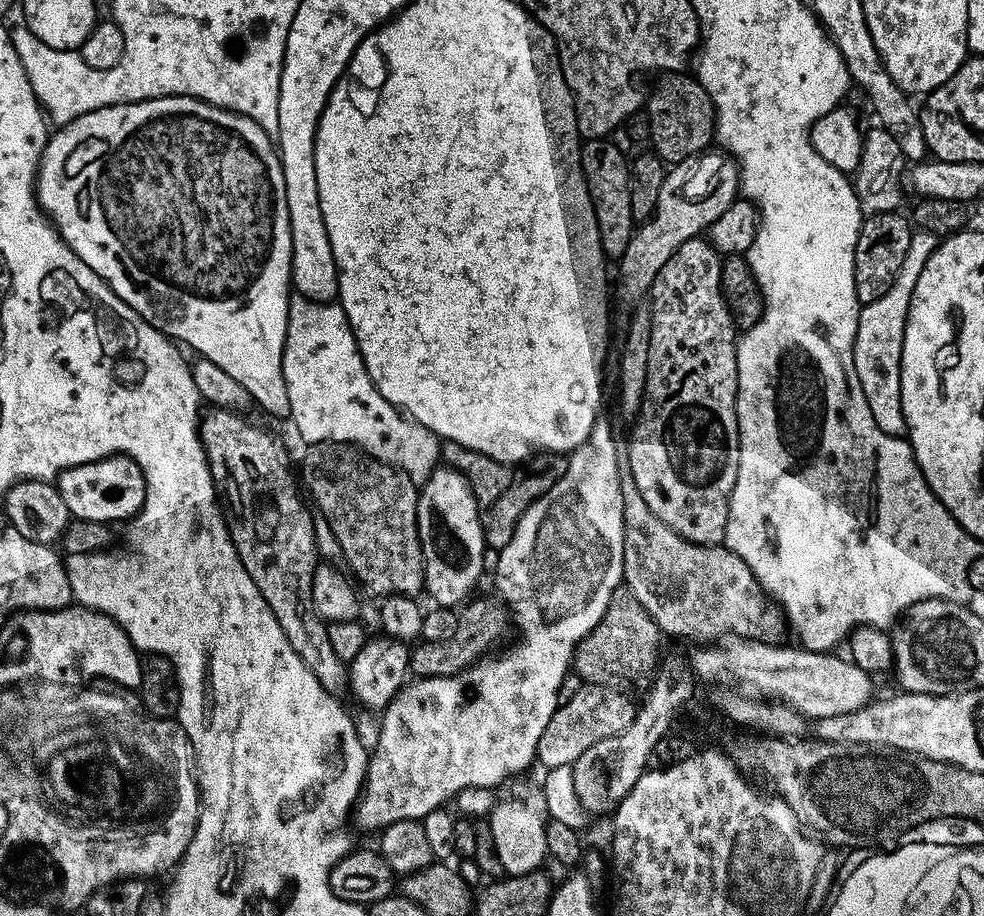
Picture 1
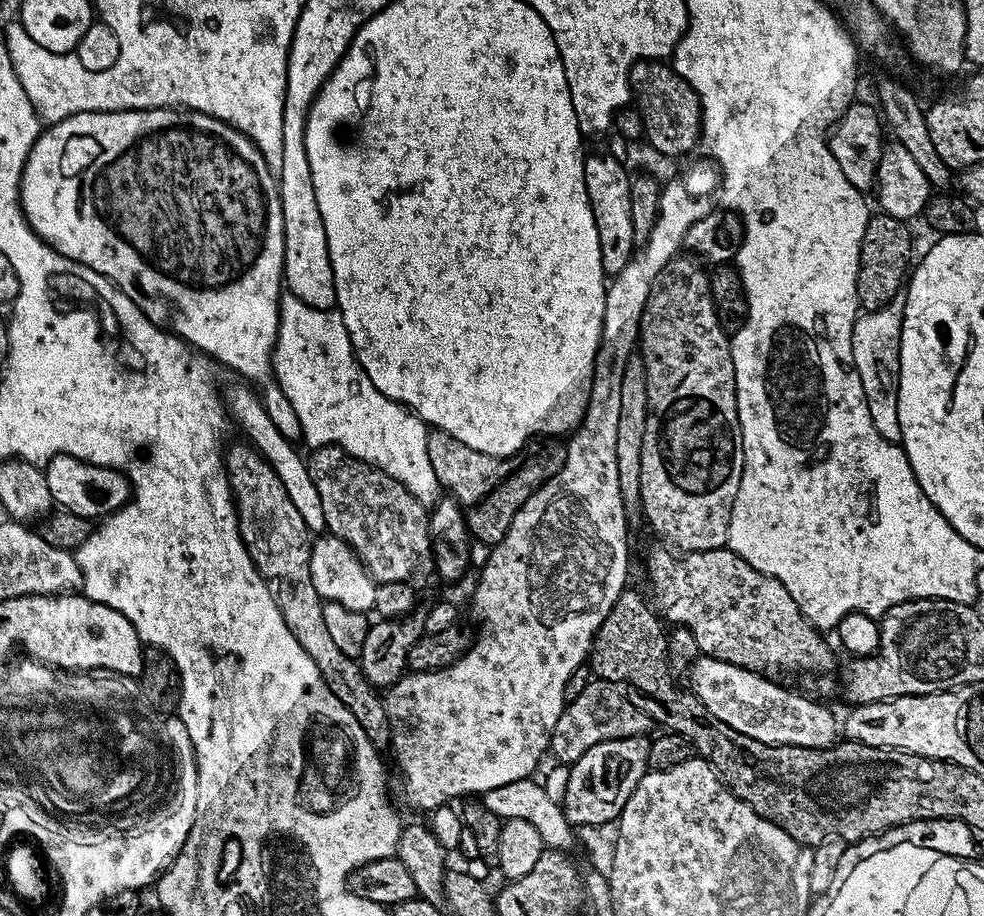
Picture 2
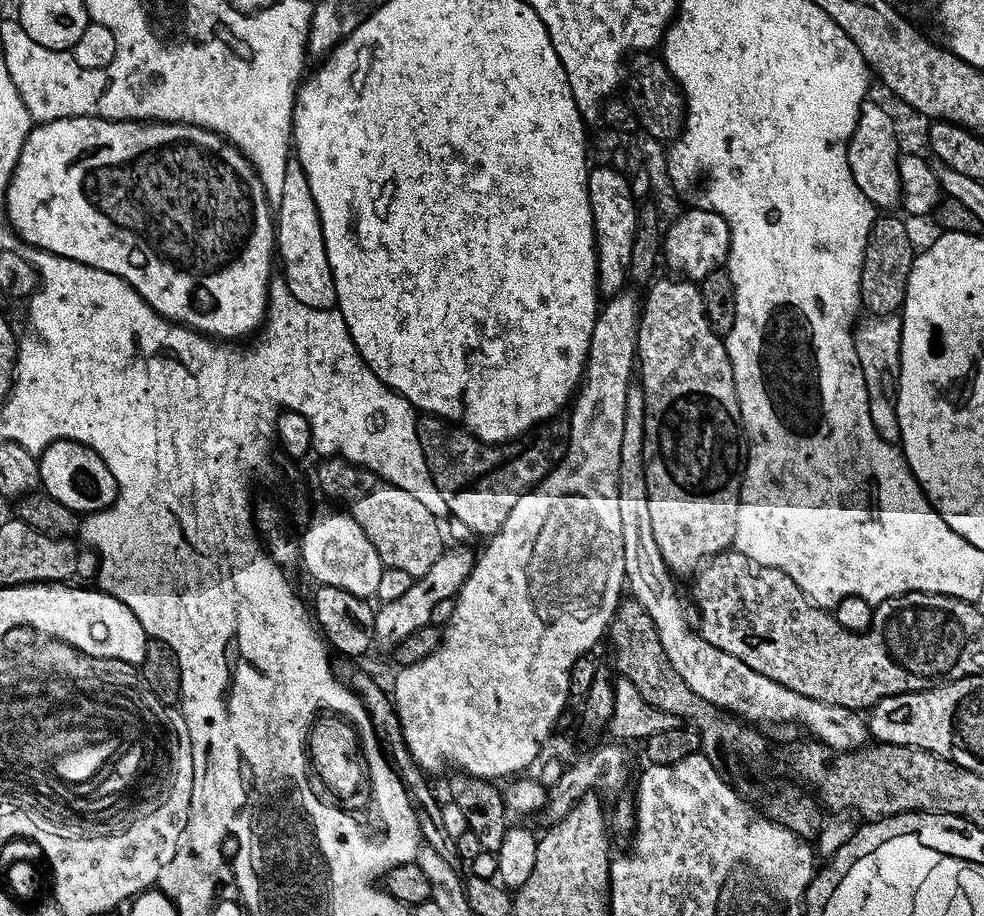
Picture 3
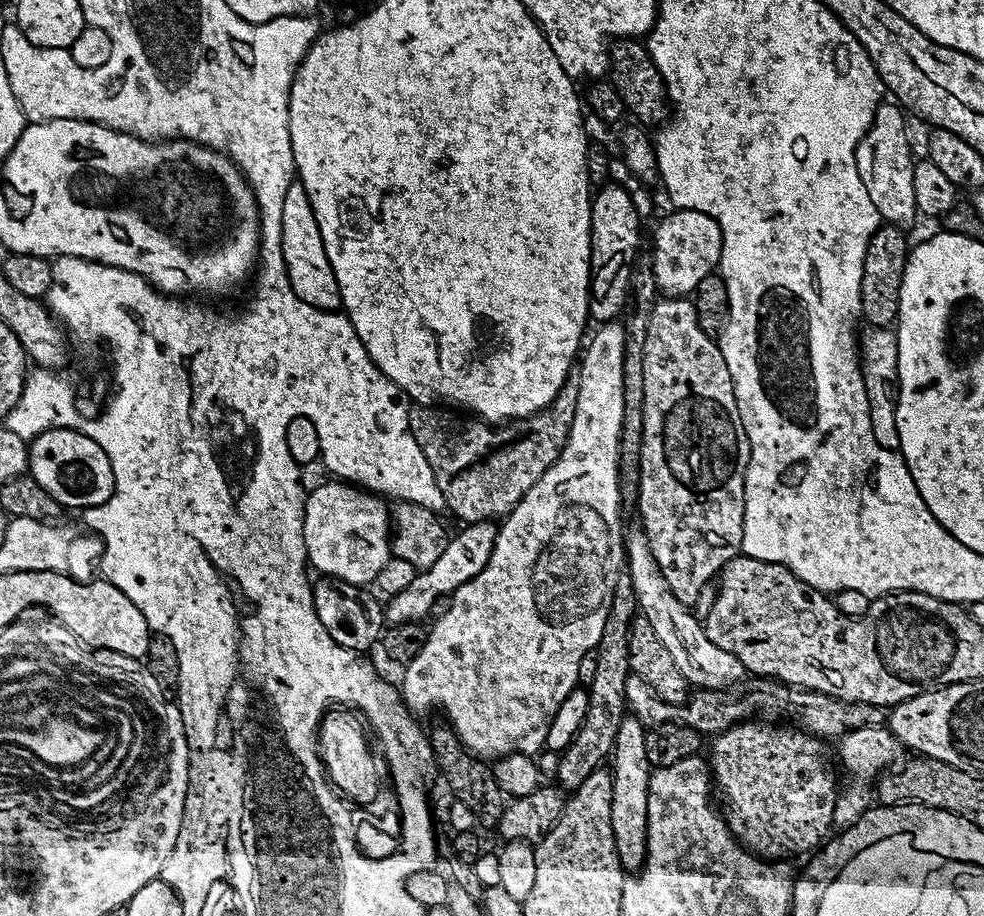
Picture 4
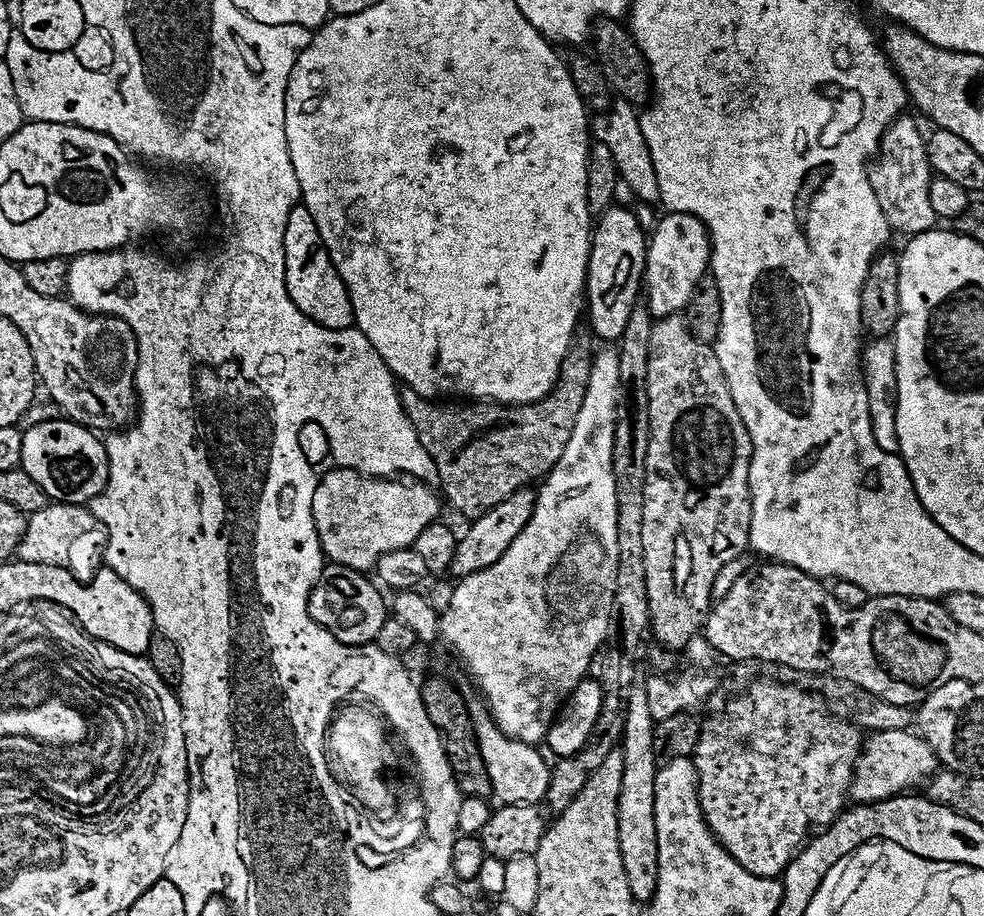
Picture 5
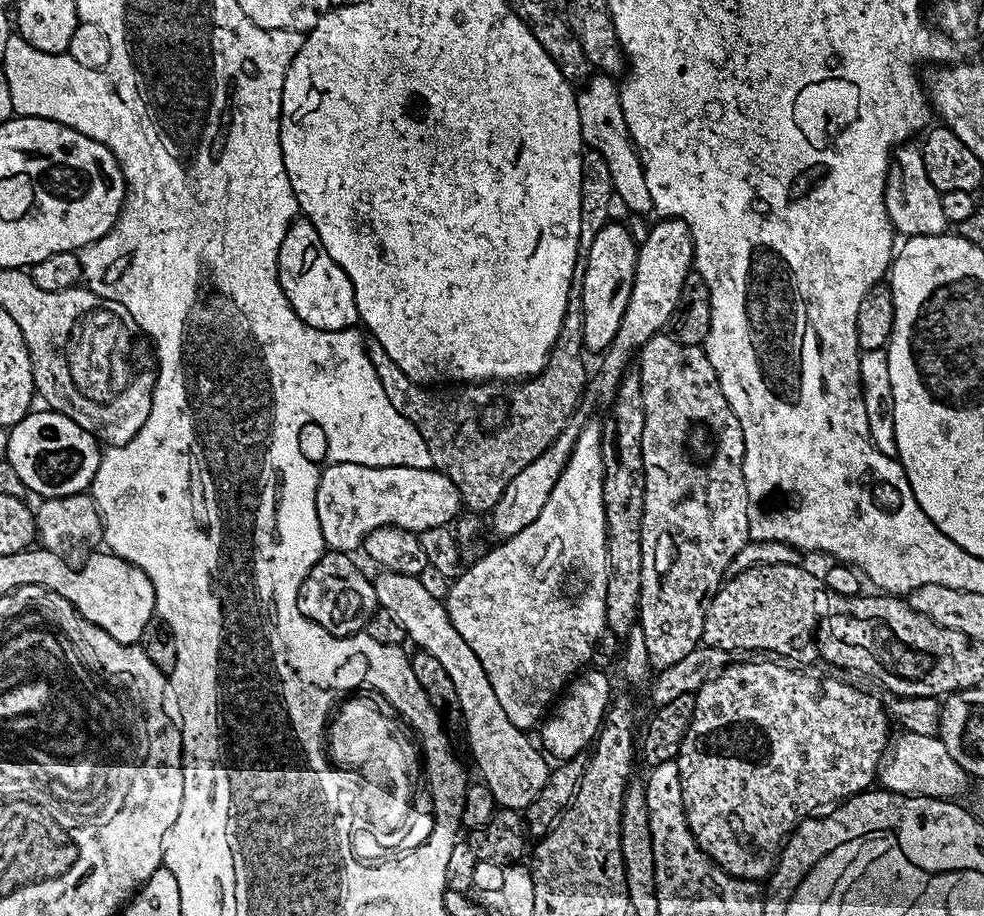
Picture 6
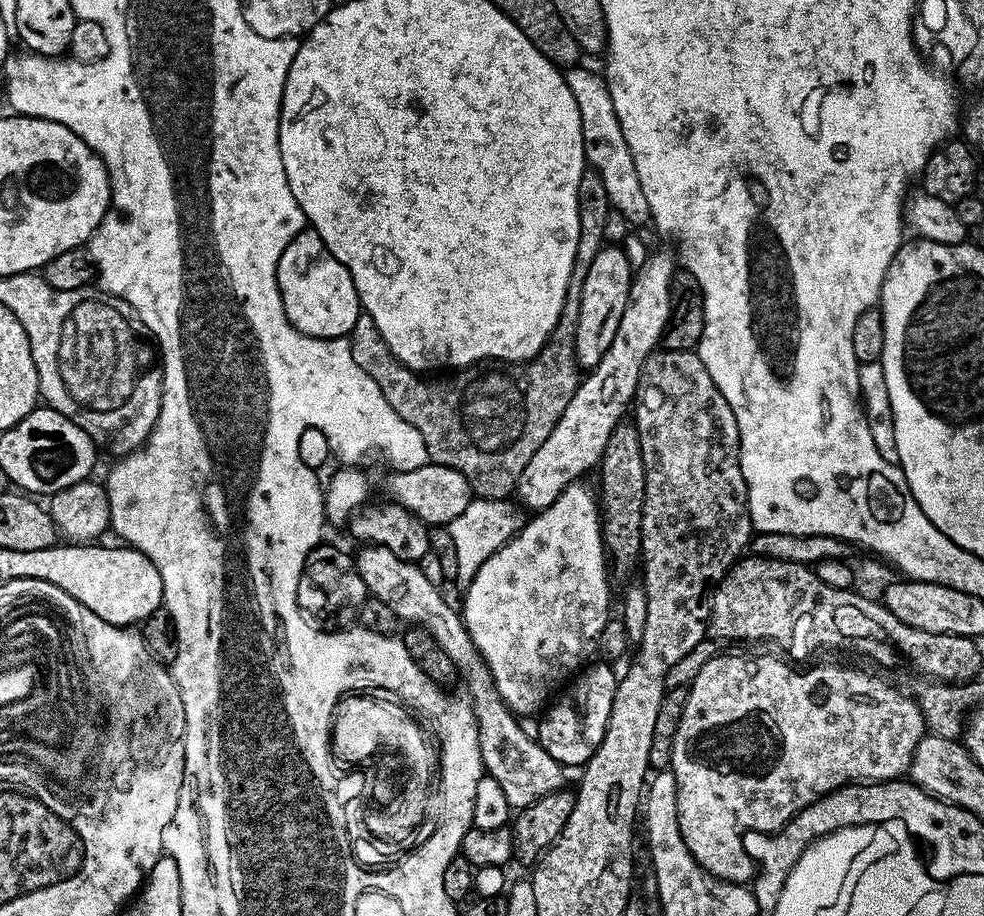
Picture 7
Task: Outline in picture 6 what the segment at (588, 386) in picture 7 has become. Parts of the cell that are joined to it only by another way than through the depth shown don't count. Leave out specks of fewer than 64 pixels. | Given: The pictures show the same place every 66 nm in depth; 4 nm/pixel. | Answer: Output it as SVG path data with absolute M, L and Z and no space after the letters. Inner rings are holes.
M671 218L657 219L657 224L653 223L649 227L649 237L646 242L642 242L636 249L636 269L634 270L634 290L630 290L630 302L626 302L626 314L622 314L622 326L618 326L618 334L614 334L614 342L610 342L608 351L603 353L600 364L600 373L593 375L590 380L590 396L596 400L601 400L604 406L611 405L616 396L616 387L620 384L628 364L633 363L634 357L643 348L644 344L652 336L665 331L664 323L671 321L676 314L676 307L680 301L680 291L686 282L686 278L693 271L694 246L692 245L692 235L690 226L686 222ZM568 423L562 430L562 434L558 434L556 441L545 452L538 454L538 458L534 458L534 462L530 462L526 470L521 470L516 477L510 478L510 486L502 490L502 498L498 498L490 513L492 532L500 536L496 538L507 538L526 530L526 526L530 526L530 522L534 522L534 518L542 514L542 506L546 506L546 498L550 498L550 490L554 490L554 482L558 482L570 458L572 448L576 445L577 431L575 423Z

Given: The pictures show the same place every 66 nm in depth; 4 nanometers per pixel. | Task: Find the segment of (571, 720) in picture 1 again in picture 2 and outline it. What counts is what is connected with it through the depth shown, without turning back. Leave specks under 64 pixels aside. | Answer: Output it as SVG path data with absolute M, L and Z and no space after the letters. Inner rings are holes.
M591 680L576 700L565 705L551 734L549 751L559 763L571 764L590 748L602 741L624 740L627 737L647 735L653 731L651 718L632 701L622 696L615 681Z

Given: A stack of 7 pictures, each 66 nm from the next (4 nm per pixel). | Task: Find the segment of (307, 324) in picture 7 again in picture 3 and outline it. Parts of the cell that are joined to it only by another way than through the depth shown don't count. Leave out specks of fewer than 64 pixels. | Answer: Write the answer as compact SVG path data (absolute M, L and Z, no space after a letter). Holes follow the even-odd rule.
M289 159L286 166L286 179L282 190L282 202L275 205L274 223L276 226L276 247L278 249L278 260L284 263L282 275L285 282L290 286L290 294L298 298L311 308L336 308L336 287L330 270L330 262L326 258L326 242L322 234L322 222L318 214L318 206L314 202L314 194L310 194L310 182L306 182L306 174L302 170L300 161Z

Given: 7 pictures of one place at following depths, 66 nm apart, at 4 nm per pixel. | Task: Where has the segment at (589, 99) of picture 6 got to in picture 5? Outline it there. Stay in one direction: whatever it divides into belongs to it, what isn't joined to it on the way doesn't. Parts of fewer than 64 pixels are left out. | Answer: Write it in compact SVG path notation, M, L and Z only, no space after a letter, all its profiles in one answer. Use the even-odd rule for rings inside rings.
M616 98L603 112L595 113L590 120L590 132L593 139L597 143L607 146L614 154L616 172L619 178L614 186L613 203L618 206L631 205L634 195L640 198L641 203L644 204L654 204L659 201L654 164L650 159L646 140L642 136L637 109L632 108L635 107L629 101Z

